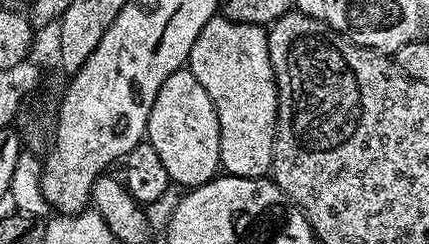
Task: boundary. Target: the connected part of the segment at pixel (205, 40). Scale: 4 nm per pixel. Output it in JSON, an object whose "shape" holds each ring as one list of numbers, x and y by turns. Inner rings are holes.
{"shape":[[215,16,204,24,192,52,188,68,216,108,220,124,221,169,231,178,265,178,274,165,274,137,278,115,278,89,274,83,272,60,268,56,266,26,233,22]]}

